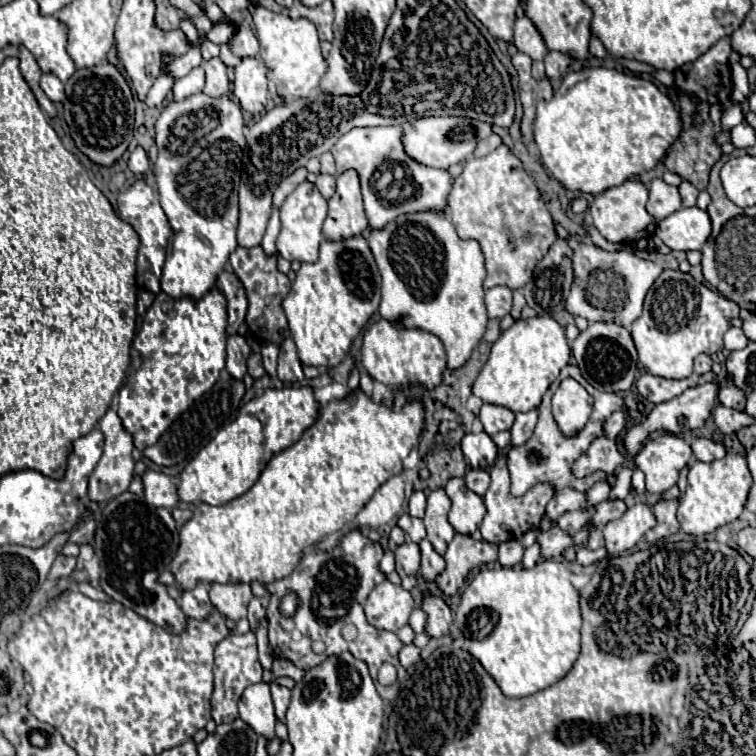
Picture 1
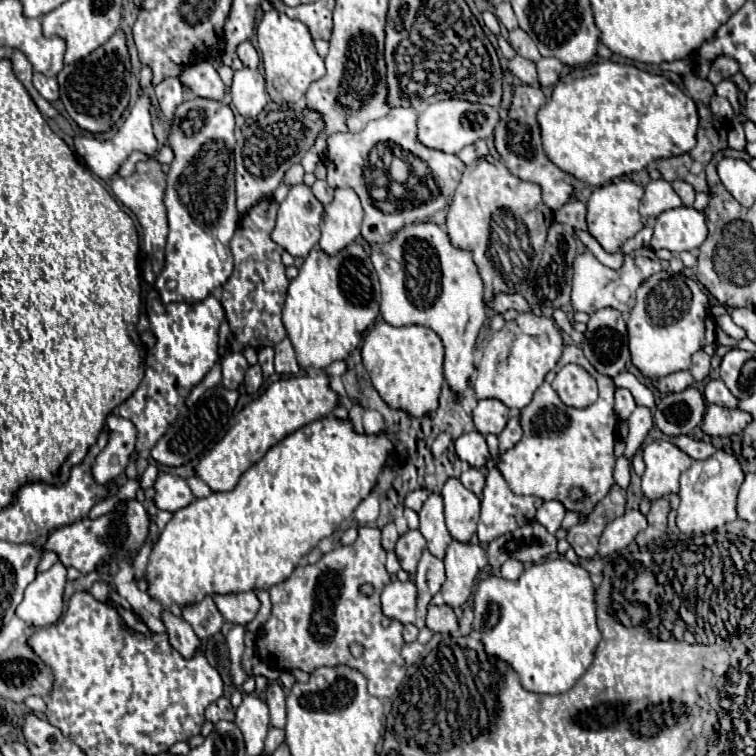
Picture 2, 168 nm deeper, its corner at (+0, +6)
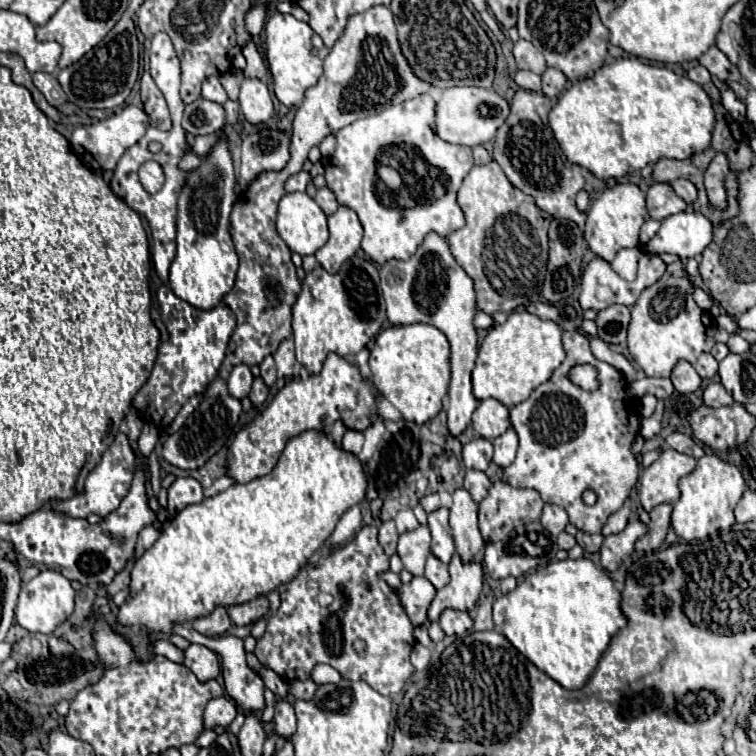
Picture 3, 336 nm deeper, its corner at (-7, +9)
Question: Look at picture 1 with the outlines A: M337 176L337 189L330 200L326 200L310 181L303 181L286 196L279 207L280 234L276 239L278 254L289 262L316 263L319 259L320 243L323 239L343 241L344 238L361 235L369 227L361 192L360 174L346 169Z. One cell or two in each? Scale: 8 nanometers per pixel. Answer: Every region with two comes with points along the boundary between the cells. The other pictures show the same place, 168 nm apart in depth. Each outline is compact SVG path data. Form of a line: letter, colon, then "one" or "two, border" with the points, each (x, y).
A: two, border (328, 200), (327, 215), (321, 226), (321, 232), (325, 237)

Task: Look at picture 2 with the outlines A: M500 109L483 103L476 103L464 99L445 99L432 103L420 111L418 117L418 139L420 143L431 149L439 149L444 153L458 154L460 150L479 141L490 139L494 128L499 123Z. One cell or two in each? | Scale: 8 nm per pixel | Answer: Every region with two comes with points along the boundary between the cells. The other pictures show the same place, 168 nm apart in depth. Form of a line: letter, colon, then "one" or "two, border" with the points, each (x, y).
A: one

